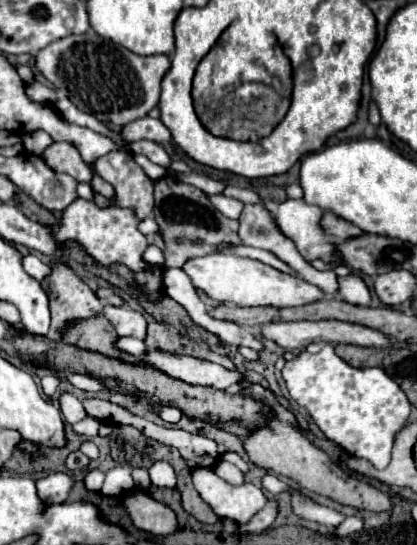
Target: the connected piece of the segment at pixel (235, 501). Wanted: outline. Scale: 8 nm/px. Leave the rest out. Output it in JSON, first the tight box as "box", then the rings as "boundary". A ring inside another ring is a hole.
{"box":[192,468,266,524],"boundary":[[[212,468],[192,470],[192,480],[200,496],[220,518],[230,518],[238,524],[246,524],[266,504],[262,488],[252,482],[232,486],[218,478]]]}

